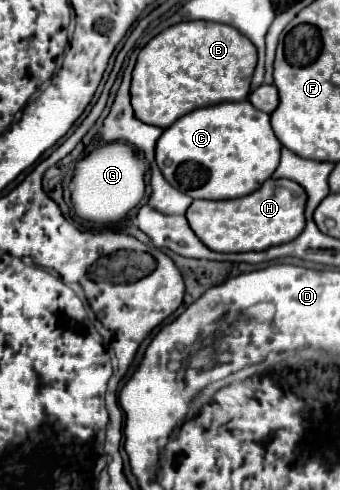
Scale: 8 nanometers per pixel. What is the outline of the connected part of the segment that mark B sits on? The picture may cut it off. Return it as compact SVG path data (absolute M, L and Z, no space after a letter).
M190 20L152 38L138 54L132 72L132 108L144 124L168 128L180 116L220 102L244 100L256 68L256 46L228 24Z

